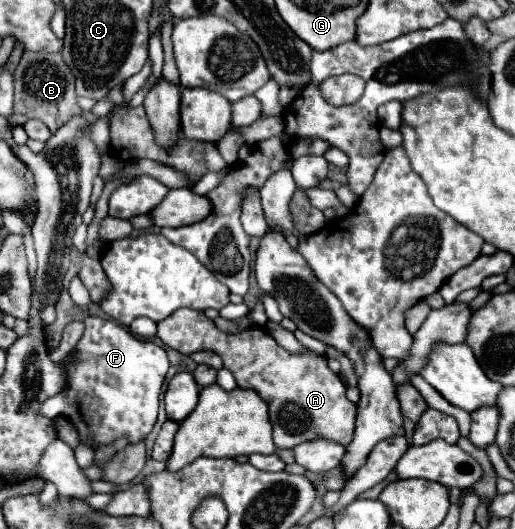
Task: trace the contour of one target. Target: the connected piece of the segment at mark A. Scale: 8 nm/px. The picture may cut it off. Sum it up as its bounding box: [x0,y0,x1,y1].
[158,308,356,448]

